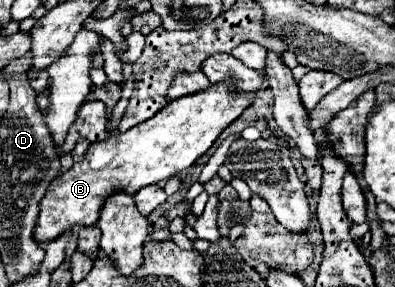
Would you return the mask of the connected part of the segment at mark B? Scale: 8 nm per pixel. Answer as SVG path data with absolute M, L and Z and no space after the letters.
M223 80L203 92L169 102L145 124L137 124L123 134L113 132L103 142L91 144L83 162L73 164L67 172L51 182L51 188L39 206L41 212L33 232L35 242L47 244L59 238L63 232L93 226L99 218L99 208L103 206L105 198L115 190L135 194L143 186L157 184L159 180L167 180L193 166L195 160L213 146L219 134L253 104L253 100L255 94L237 94L233 92L233 82Z

